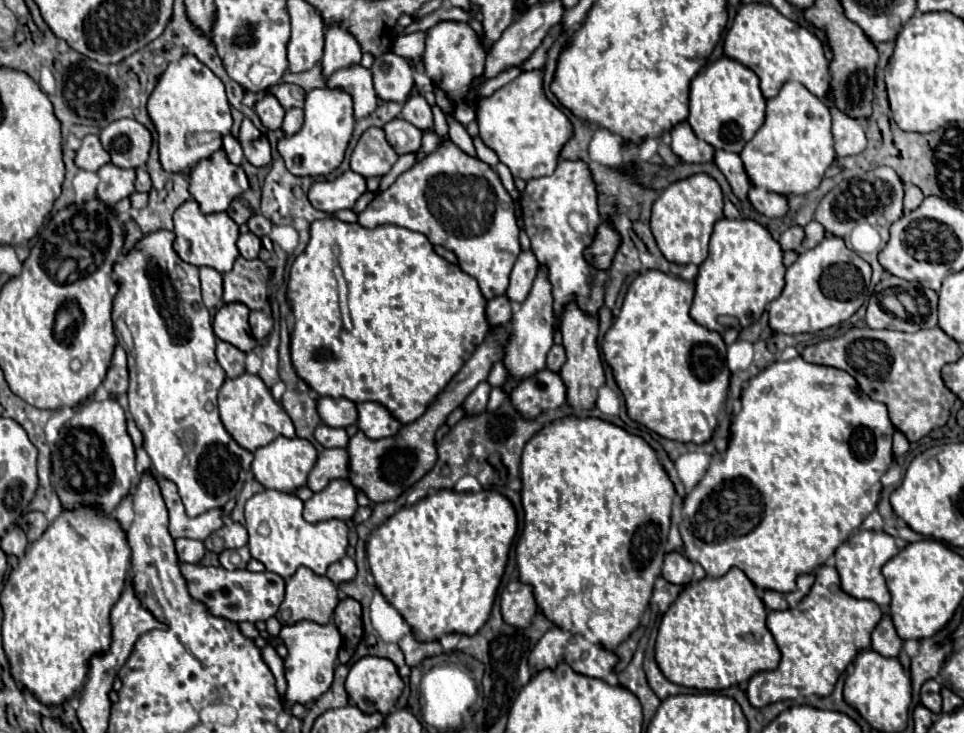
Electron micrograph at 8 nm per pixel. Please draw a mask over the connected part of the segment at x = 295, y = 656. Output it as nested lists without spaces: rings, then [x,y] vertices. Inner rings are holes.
[[[304,619],[294,625],[282,625],[278,637],[284,641],[288,649],[288,657],[284,661],[286,681],[288,681],[286,709],[290,709],[294,703],[302,703],[302,705],[314,703],[324,691],[330,689],[330,683],[334,679],[334,665],[342,645],[342,637],[338,629],[332,623],[318,625],[314,621]]]

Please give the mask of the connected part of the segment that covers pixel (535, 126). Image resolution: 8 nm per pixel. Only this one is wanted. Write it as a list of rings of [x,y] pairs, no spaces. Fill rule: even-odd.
[[[542,69],[520,73],[518,79],[498,89],[492,97],[480,99],[476,107],[476,119],[484,143],[496,151],[498,159],[510,167],[514,177],[524,181],[550,175],[550,171],[554,171],[558,165],[558,153],[562,145],[572,137],[572,125],[568,117],[544,95]]]

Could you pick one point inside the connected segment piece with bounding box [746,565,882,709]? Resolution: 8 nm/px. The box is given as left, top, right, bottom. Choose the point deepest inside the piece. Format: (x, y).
(818, 638)

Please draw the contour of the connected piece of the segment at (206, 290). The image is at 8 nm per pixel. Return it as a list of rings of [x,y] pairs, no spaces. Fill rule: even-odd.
[[[200,267],[200,283],[202,283],[202,297],[208,309],[222,305],[222,275],[212,267]]]

